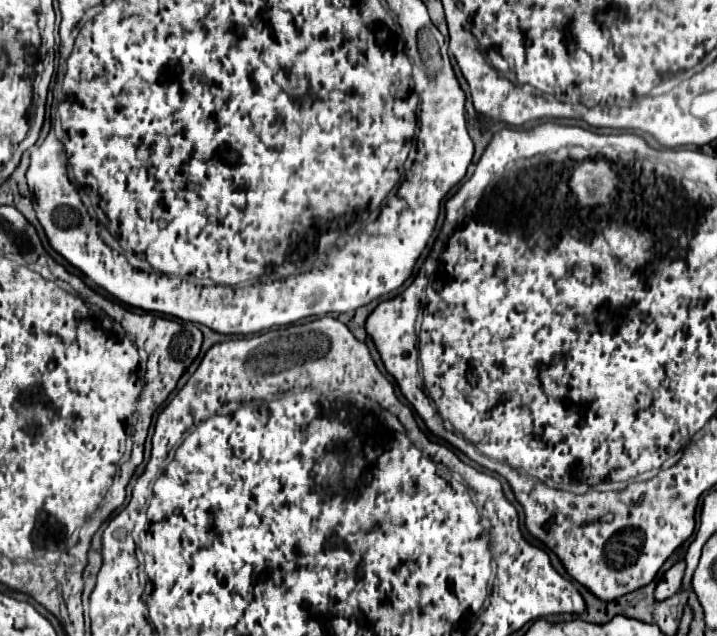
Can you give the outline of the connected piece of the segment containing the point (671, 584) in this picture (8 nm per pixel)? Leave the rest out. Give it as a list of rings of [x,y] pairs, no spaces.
[[[678,561],[676,565],[672,565],[664,577],[658,581],[656,589],[654,589],[654,597],[658,601],[664,601],[668,597],[672,597],[674,593],[680,591],[680,581],[682,581],[682,573],[684,573],[684,561]]]

